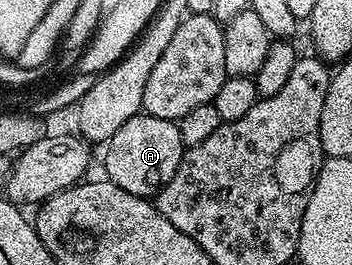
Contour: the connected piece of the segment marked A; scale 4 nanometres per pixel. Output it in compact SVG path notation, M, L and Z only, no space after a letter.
M141 112L116 135L112 135L109 141L105 142L106 149L106 173L105 180L112 182L124 191L131 192L134 196L147 199L157 198L159 191L176 175L176 167L180 167L184 146L180 139L177 121L168 119L156 119L156 115L148 115Z

